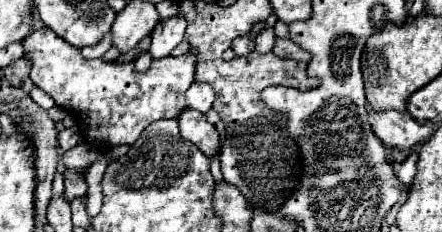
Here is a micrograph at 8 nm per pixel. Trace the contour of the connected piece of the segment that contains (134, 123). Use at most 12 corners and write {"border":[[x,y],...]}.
{"border":[[31,32],[29,78],[81,120],[89,144],[133,146],[187,110],[195,52],[85,60]]}

